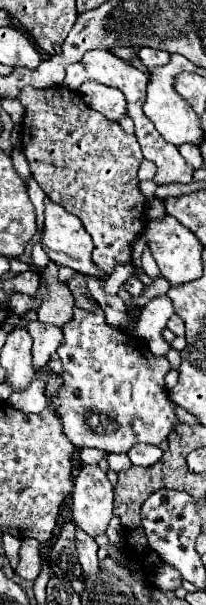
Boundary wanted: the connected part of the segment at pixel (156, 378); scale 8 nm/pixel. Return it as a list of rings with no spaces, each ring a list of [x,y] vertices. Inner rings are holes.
[[[75,306],[73,320],[63,326],[63,334],[65,340],[57,352],[65,366],[65,372],[61,374],[65,386],[61,388],[55,406],[61,414],[65,436],[73,442],[73,446],[89,446],[105,452],[129,452],[135,444],[159,446],[165,442],[181,422],[175,414],[177,406],[171,402],[165,386],[165,374],[171,370],[169,360],[165,356],[155,356],[147,344],[141,344],[141,338],[109,326],[101,306],[93,306],[89,312]]]

